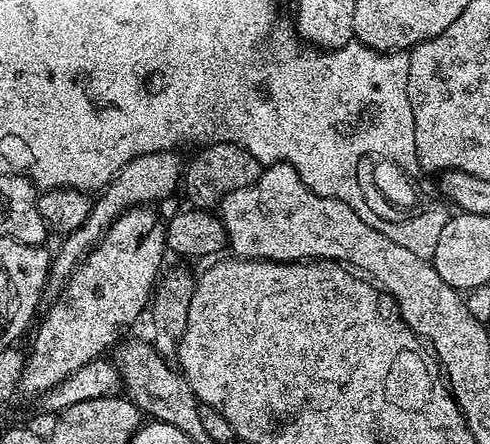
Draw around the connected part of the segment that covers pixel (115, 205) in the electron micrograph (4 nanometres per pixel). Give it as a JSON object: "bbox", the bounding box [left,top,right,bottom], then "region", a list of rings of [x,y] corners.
{"bbox":[48,149,184,290],"region":[[[165,149],[156,151],[148,155],[140,155],[132,159],[123,169],[111,179],[109,185],[97,194],[96,200],[90,206],[88,219],[76,231],[65,234],[62,246],[59,247],[58,253],[53,254],[50,263],[50,275],[48,285],[51,290],[61,290],[69,281],[75,269],[82,264],[82,260],[94,250],[95,245],[102,240],[102,236],[112,227],[112,223],[120,214],[126,213],[129,209],[135,207],[146,207],[149,201],[154,203],[161,202],[162,198],[171,196],[174,189],[179,188],[180,182],[184,177],[184,161],[178,158],[177,152]]]}

